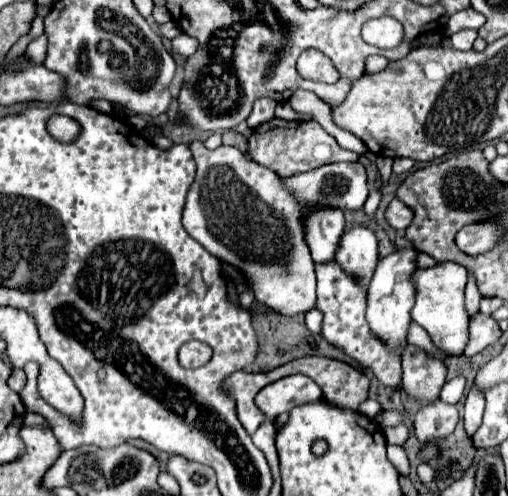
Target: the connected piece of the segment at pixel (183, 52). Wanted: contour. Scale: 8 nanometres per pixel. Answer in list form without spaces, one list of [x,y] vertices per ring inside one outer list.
[[[181,33],[171,41],[171,49],[175,53],[175,61],[180,62],[187,59],[197,51],[198,41],[195,38]]]

